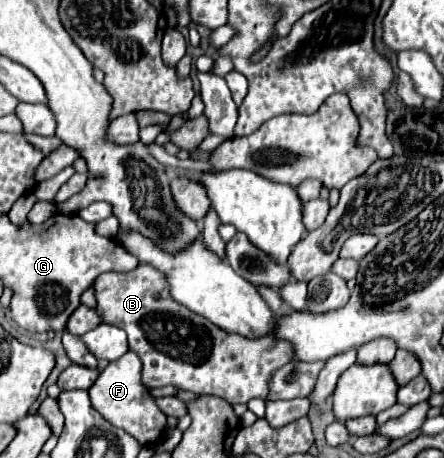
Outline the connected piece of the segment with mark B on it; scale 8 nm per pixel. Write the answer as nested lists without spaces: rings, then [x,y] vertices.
[[[139,264],[131,274],[101,274],[93,288],[103,322],[123,328],[129,336],[129,350],[139,354],[147,388],[171,384],[201,396],[225,398],[229,404],[247,404],[251,398],[265,398],[271,370],[295,356],[291,342],[269,336],[249,340],[227,334],[175,302],[167,290],[165,274],[151,264]]]

